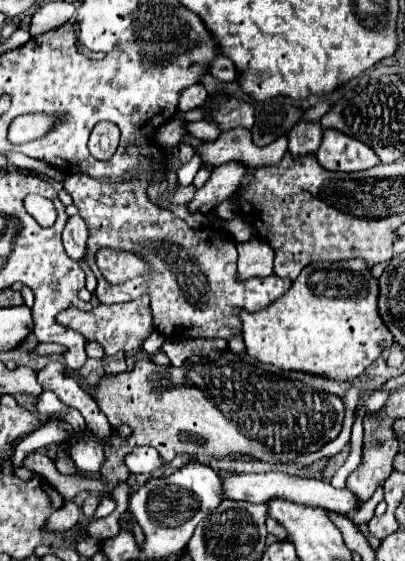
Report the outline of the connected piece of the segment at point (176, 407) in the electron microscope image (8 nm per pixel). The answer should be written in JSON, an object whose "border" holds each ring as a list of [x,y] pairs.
{"border":[[[194,355],[186,359],[182,367],[154,365],[140,359],[132,371],[108,373],[96,385],[90,385],[84,375],[74,375],[66,369],[64,377],[70,375],[98,403],[112,429],[116,425],[130,425],[134,433],[128,441],[110,435],[104,445],[106,461],[102,477],[98,478],[60,475],[54,461],[42,451],[28,455],[24,467],[42,475],[44,481],[64,497],[64,501],[72,501],[80,491],[110,495],[114,483],[130,475],[124,457],[138,445],[156,447],[166,461],[178,453],[198,457],[208,455],[216,459],[242,453],[264,463],[280,465],[298,455],[318,451],[324,443],[336,439],[344,419],[344,405],[338,395],[304,387],[302,381],[268,373],[252,365],[248,359],[242,361],[230,355]]]}

